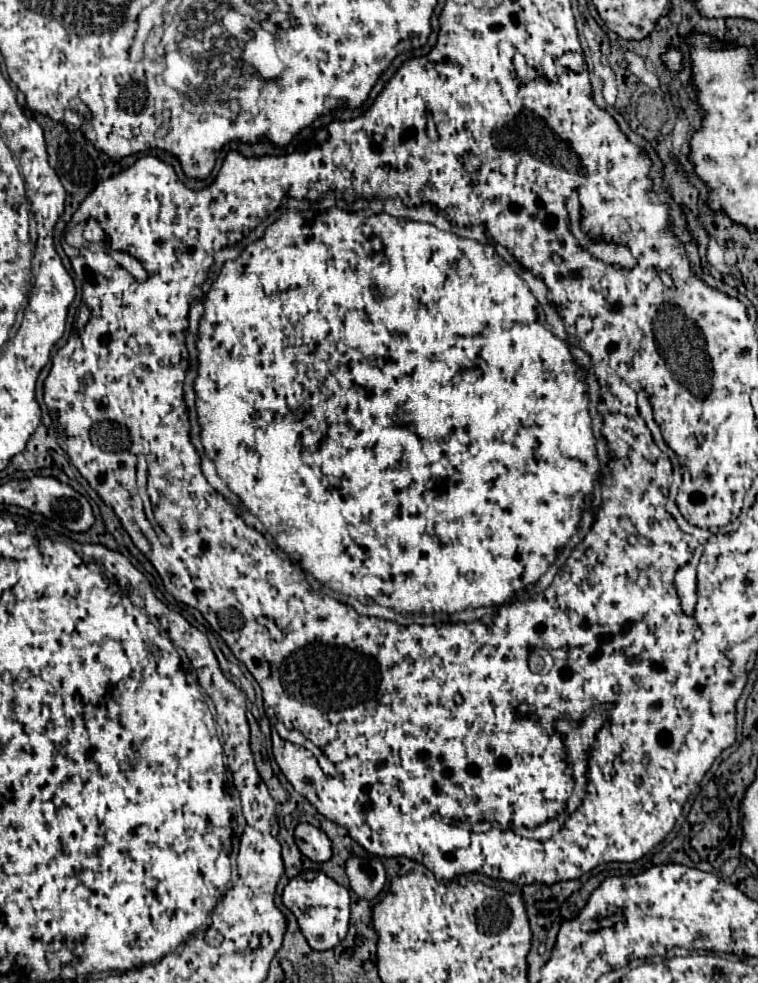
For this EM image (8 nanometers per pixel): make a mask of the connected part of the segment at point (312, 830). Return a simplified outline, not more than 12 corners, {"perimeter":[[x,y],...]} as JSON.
{"perimeter":[[311,824],[295,828],[299,850],[313,862],[331,858],[331,842]]}

